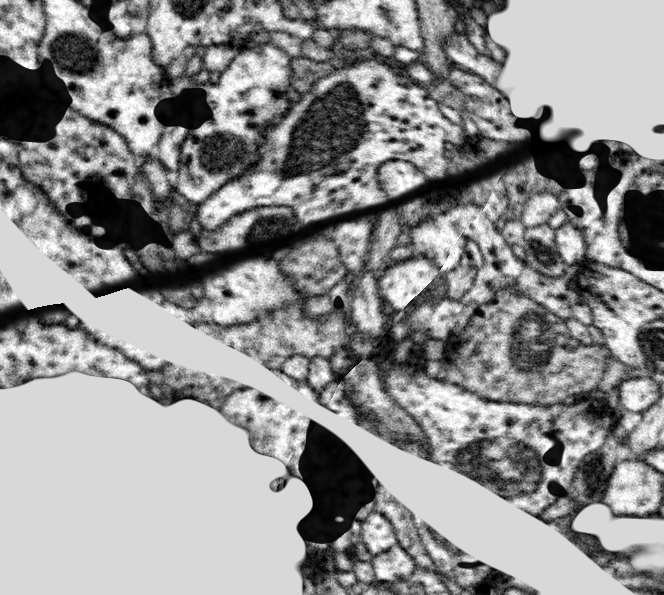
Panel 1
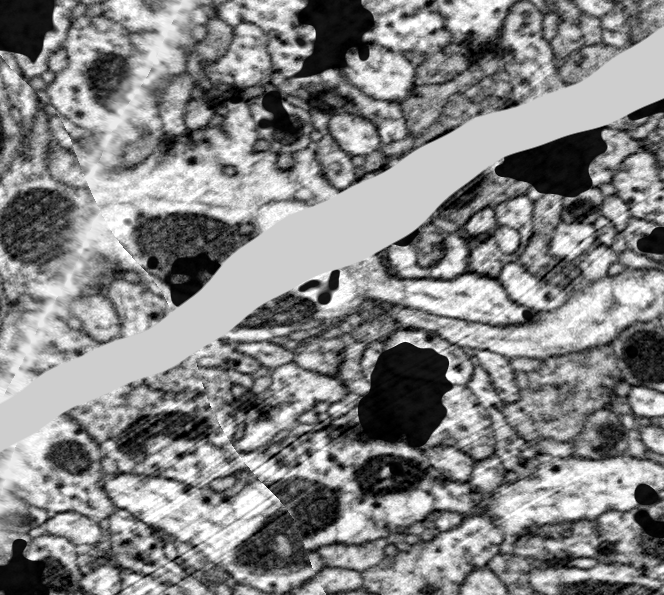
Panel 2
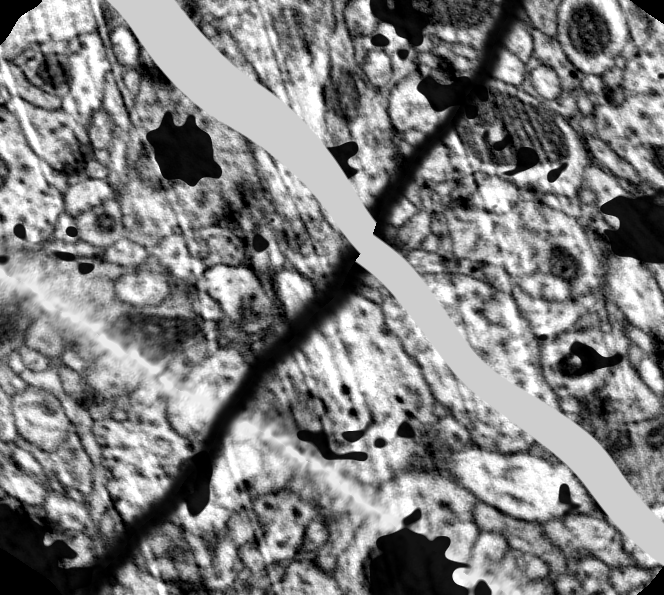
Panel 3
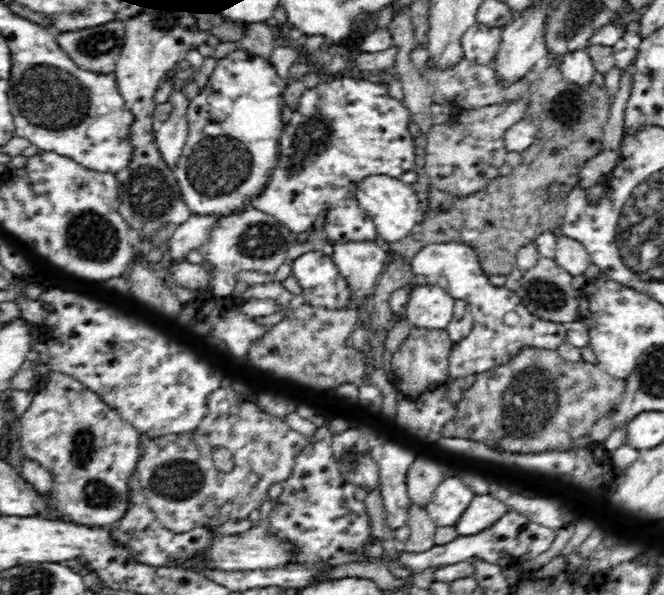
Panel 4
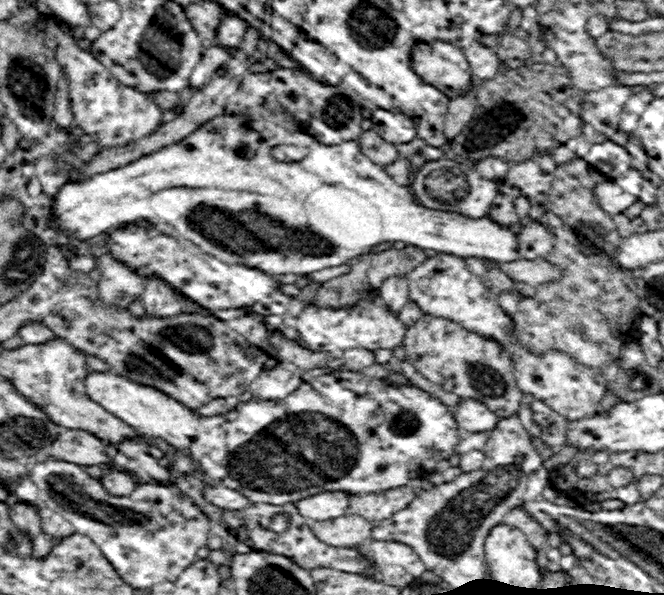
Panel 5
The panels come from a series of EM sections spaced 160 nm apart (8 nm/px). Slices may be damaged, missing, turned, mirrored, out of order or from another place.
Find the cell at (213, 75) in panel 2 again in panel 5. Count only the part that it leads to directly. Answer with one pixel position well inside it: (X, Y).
(288, 7)

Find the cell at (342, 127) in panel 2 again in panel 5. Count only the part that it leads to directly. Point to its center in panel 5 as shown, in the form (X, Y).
(394, 128)

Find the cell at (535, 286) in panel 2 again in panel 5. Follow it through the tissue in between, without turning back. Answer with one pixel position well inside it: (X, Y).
(535, 242)

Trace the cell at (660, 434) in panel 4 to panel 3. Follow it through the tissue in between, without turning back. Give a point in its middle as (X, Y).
(124, 47)

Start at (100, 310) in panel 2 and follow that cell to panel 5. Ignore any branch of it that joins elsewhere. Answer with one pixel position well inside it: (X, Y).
(118, 285)

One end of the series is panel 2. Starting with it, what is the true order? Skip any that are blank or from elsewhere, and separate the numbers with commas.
2, 5, 3, 1, 4

